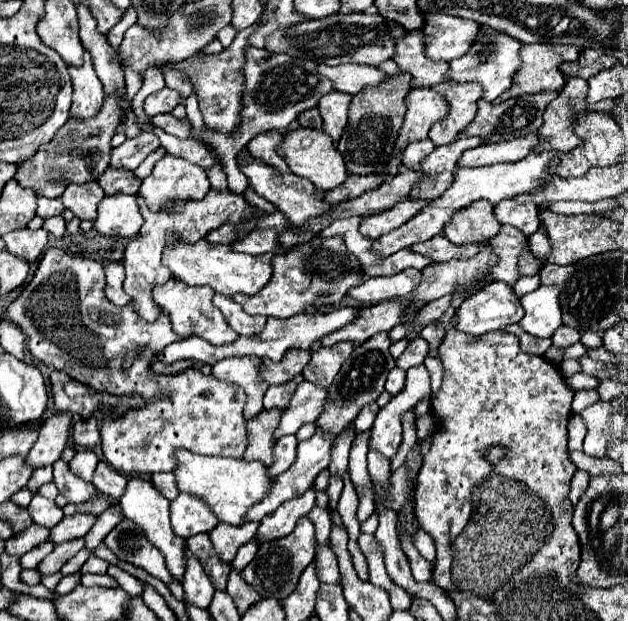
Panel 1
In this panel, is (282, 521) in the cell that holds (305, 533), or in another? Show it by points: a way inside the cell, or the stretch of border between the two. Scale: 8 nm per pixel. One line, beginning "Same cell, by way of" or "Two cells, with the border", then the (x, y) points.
Two cells, with the border (261, 542), (273, 541), (274, 539), (291, 535), (292, 531), (295, 531), (299, 520), (302, 517), (308, 516)

